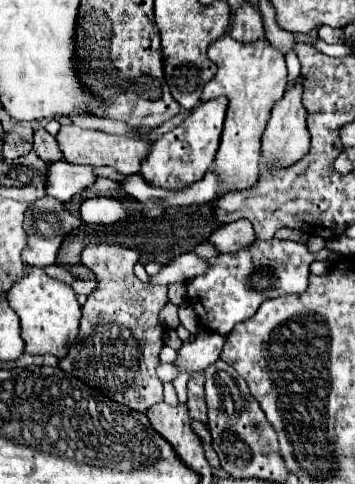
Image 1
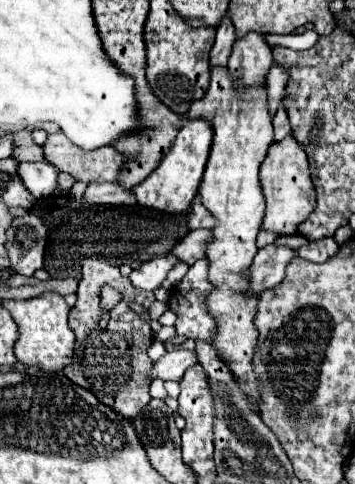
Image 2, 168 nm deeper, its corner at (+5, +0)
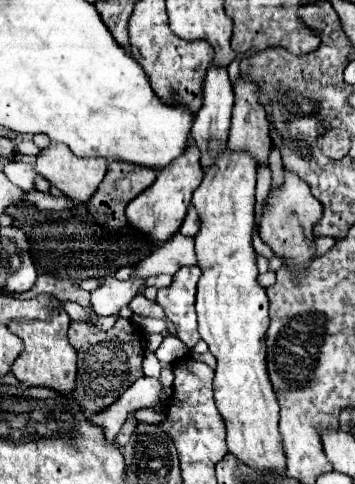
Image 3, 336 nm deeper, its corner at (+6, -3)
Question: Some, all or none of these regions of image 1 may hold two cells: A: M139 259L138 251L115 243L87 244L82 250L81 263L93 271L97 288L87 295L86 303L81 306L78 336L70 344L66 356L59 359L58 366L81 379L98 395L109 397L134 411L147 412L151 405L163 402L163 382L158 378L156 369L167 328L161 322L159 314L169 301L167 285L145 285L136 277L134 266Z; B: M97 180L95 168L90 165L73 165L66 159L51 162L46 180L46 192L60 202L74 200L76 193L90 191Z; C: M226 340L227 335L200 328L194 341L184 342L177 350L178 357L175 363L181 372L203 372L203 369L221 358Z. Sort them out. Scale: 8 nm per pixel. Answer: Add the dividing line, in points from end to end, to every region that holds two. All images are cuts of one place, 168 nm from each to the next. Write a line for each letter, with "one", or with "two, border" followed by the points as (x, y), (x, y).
A: one
B: one
C: one

